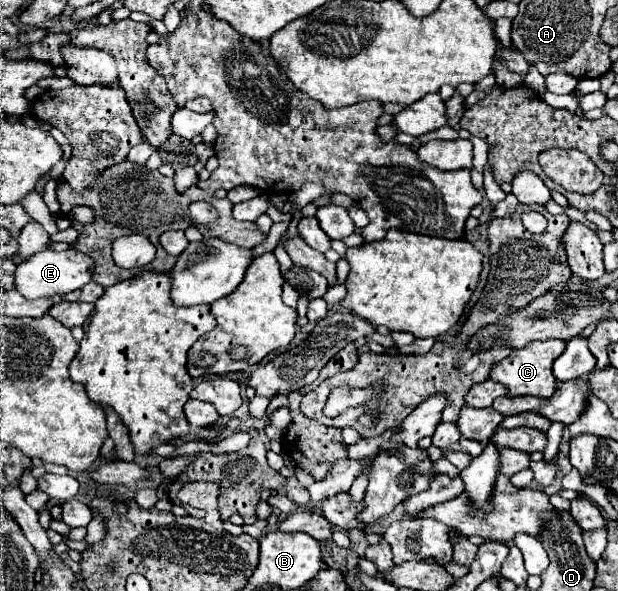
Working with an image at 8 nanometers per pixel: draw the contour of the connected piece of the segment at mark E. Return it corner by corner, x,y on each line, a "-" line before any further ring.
44,250
38,252
36,256
24,260
16,268
16,290
24,298
42,298
42,296
56,296
64,292
72,292
82,288
92,280
94,272
94,260
78,250
66,250
66,252
54,252
54,250

